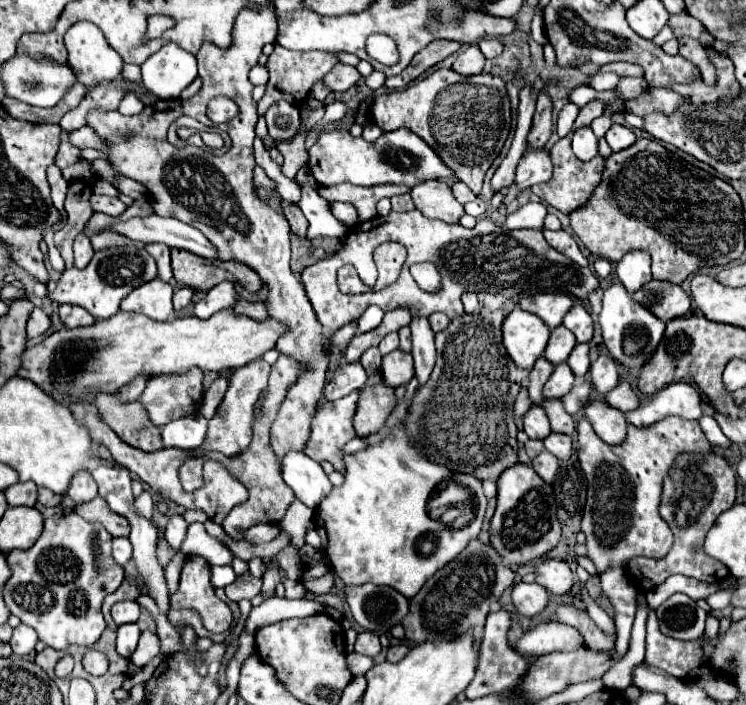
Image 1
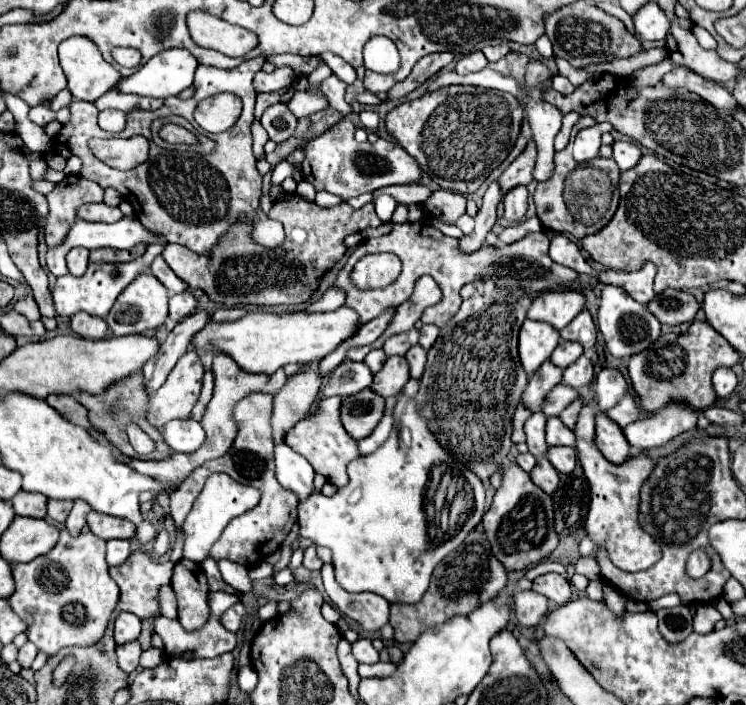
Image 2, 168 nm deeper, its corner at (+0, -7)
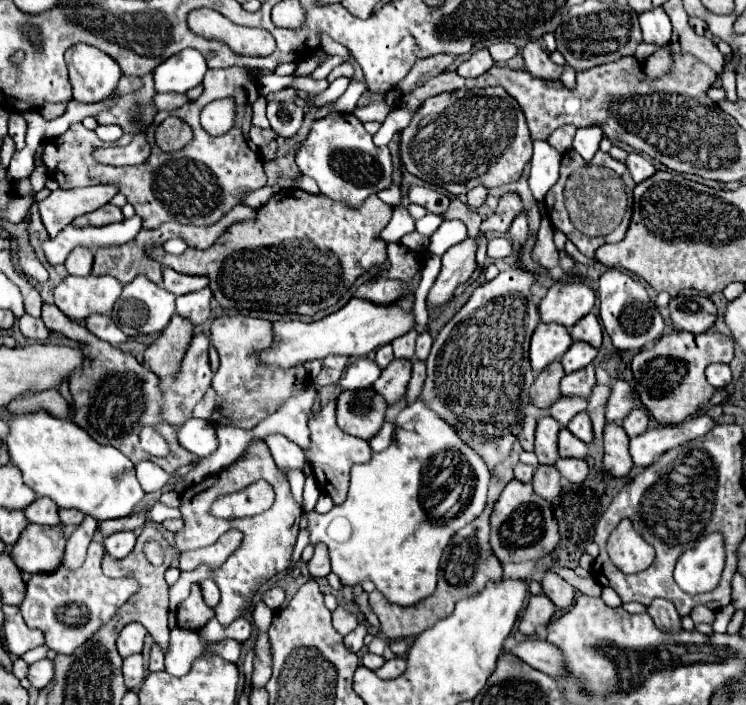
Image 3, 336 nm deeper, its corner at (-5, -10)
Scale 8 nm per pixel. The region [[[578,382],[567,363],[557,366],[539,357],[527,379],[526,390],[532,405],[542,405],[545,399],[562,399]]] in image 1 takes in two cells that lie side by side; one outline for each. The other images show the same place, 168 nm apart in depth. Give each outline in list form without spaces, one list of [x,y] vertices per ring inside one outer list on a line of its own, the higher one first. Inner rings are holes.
[[[539,357],[538,362],[535,362],[533,369],[530,369],[530,376],[527,379],[526,390],[529,393],[529,399],[532,405],[542,405],[545,401],[543,396],[543,386],[555,371],[555,365],[551,364],[547,358]]]
[[[567,363],[555,366],[555,371],[543,386],[543,396],[545,399],[562,399],[573,388],[574,383],[578,382],[571,368]]]

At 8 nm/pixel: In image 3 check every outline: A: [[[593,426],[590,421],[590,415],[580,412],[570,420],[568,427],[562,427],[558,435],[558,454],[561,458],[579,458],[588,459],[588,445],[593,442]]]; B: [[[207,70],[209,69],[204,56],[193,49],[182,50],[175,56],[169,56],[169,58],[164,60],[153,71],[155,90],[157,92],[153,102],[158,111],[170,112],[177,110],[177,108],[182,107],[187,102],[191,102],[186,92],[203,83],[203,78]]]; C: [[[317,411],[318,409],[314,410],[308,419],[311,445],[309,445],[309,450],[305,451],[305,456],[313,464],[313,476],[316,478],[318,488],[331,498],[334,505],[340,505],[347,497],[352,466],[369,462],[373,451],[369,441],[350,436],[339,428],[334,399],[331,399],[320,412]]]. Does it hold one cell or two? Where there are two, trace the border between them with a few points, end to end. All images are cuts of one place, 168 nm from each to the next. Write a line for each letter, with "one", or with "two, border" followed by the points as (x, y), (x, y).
A: two, border (566, 429), (569, 429), (587, 445)
B: two, border (157, 93), (171, 91), (185, 93)
C: one

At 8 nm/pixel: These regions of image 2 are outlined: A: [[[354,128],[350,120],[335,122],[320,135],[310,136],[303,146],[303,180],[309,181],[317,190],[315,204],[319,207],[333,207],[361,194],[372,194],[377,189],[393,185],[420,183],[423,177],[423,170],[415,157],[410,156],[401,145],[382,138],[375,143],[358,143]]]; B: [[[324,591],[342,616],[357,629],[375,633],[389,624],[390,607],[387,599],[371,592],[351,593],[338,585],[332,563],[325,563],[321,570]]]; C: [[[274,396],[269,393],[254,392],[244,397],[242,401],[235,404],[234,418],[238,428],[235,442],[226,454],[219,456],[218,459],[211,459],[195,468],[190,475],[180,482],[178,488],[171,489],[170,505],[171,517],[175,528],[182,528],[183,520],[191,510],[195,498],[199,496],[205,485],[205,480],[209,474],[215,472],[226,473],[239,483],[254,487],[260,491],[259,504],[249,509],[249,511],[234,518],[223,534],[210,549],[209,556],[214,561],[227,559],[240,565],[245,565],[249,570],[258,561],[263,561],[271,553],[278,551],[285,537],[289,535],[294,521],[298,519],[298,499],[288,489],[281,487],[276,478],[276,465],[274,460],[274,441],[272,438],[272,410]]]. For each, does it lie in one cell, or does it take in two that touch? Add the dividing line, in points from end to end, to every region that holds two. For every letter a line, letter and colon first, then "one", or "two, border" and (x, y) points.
A: two, border (317, 192), (319, 190), (327, 190), (340, 196), (343, 201)
B: one
C: one

